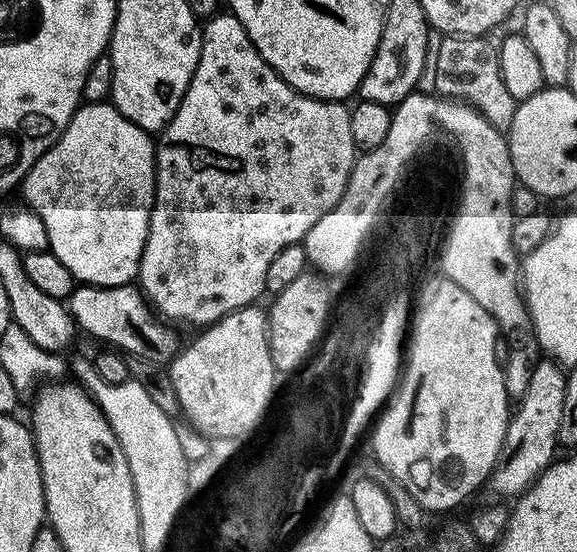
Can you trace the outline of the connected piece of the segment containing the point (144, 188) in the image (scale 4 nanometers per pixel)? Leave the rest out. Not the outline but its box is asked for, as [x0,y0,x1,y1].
[19,101,156,287]

